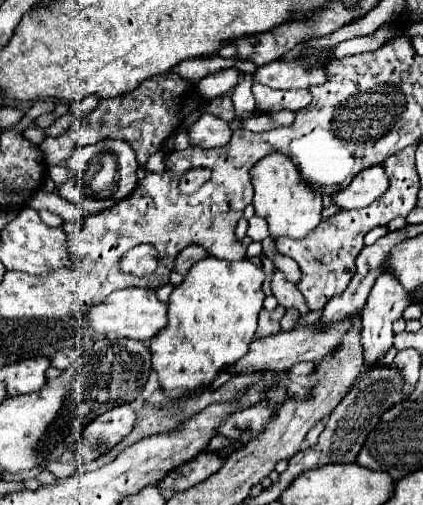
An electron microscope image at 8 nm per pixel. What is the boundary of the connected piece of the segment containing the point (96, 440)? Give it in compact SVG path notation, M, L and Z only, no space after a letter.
M130 405L114 407L84 427L82 443L74 445L80 463L94 461L118 445L134 429L136 413Z

